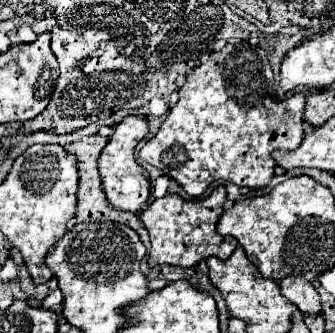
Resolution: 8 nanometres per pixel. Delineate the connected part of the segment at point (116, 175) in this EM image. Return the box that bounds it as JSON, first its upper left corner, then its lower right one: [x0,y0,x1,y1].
[99,116,151,212]

